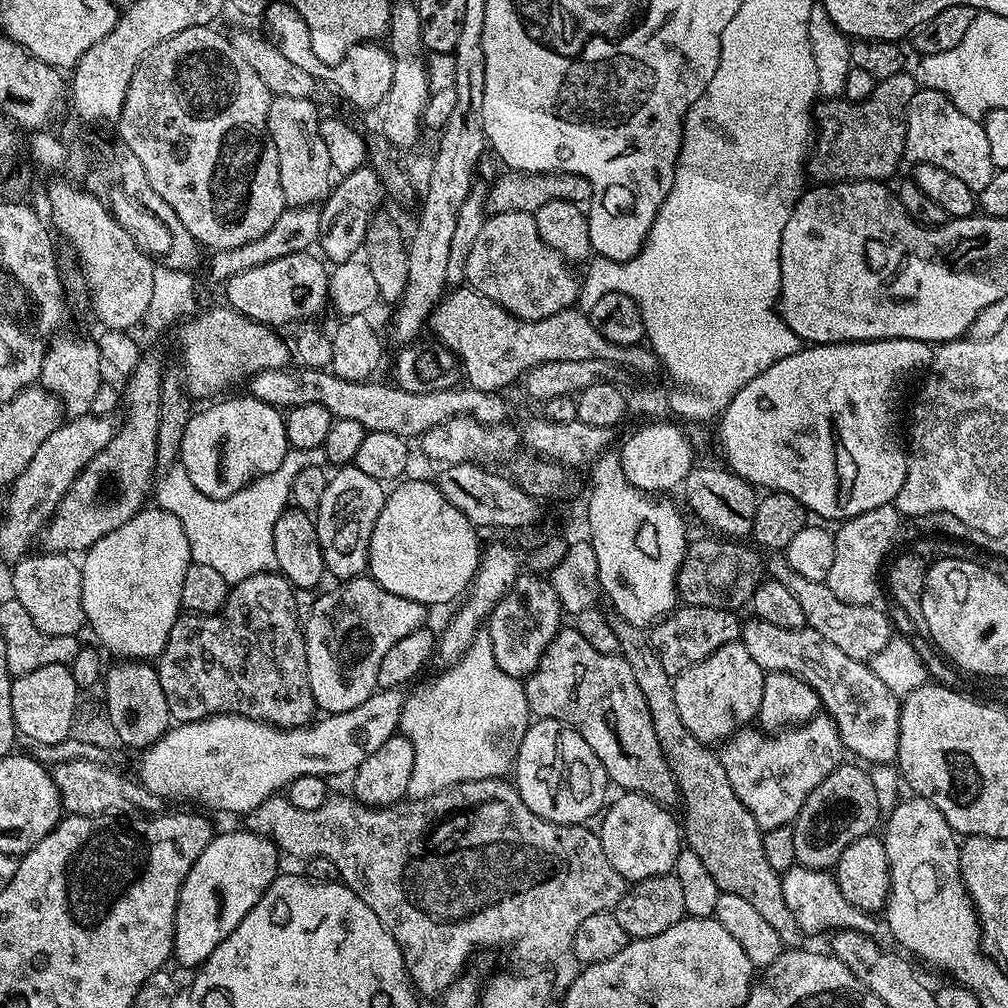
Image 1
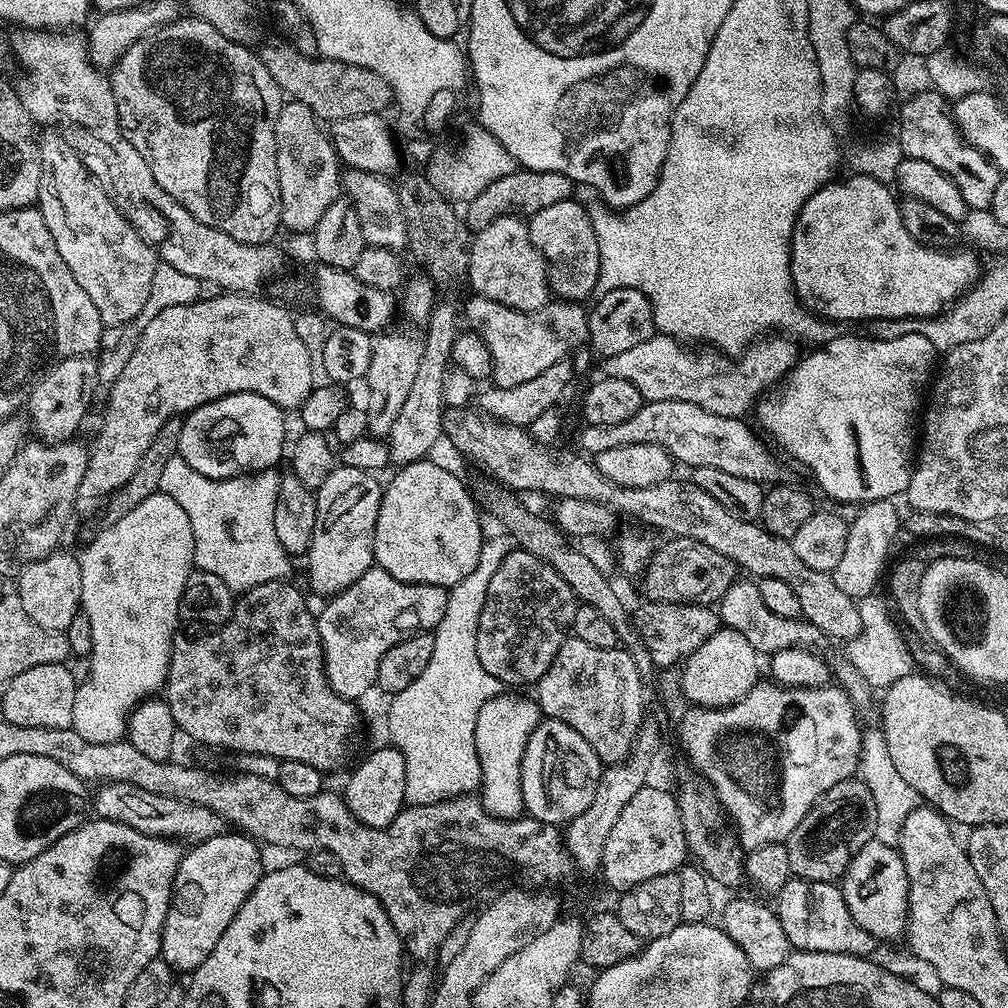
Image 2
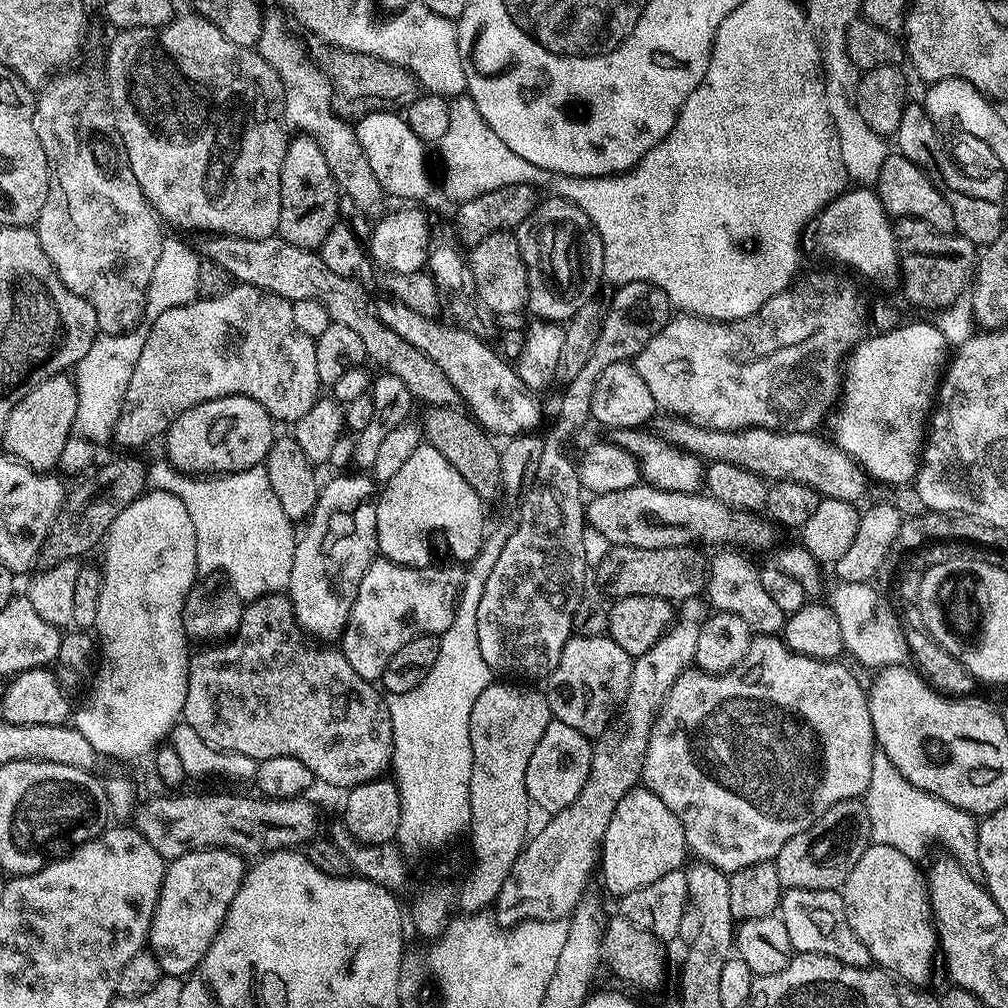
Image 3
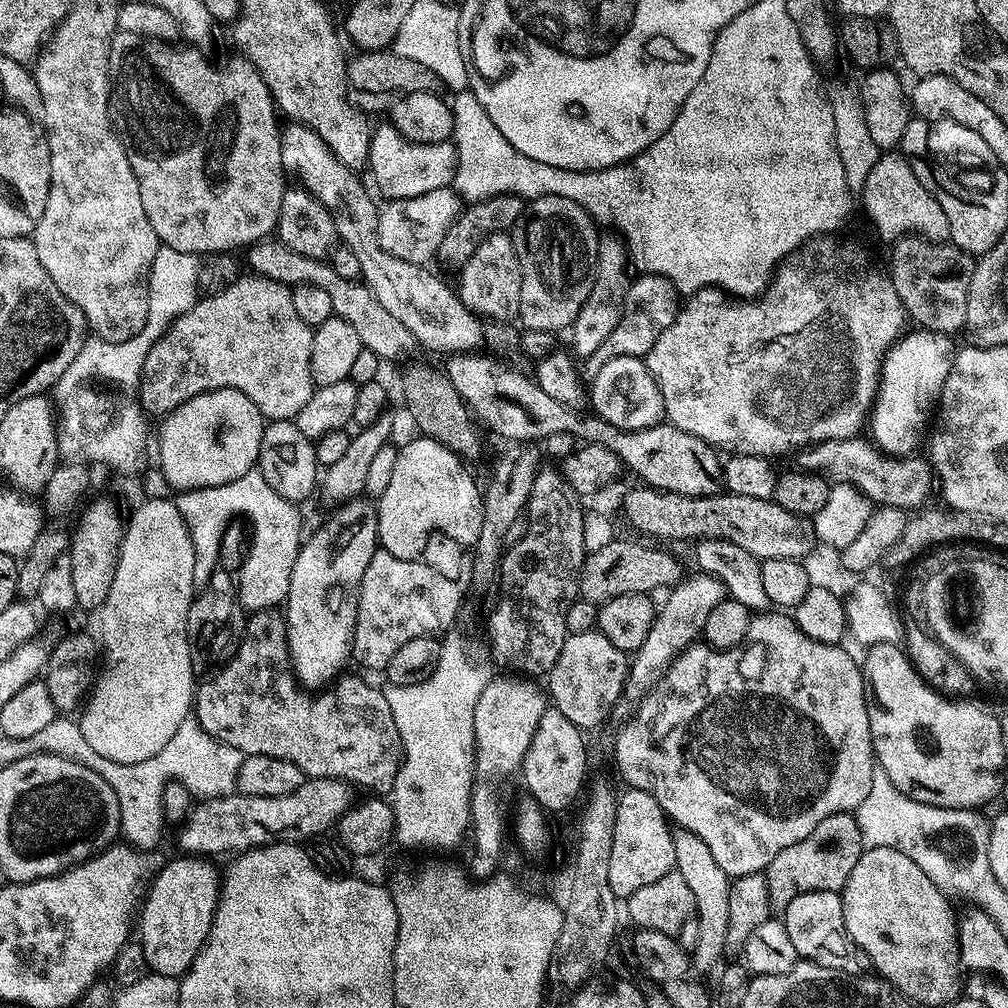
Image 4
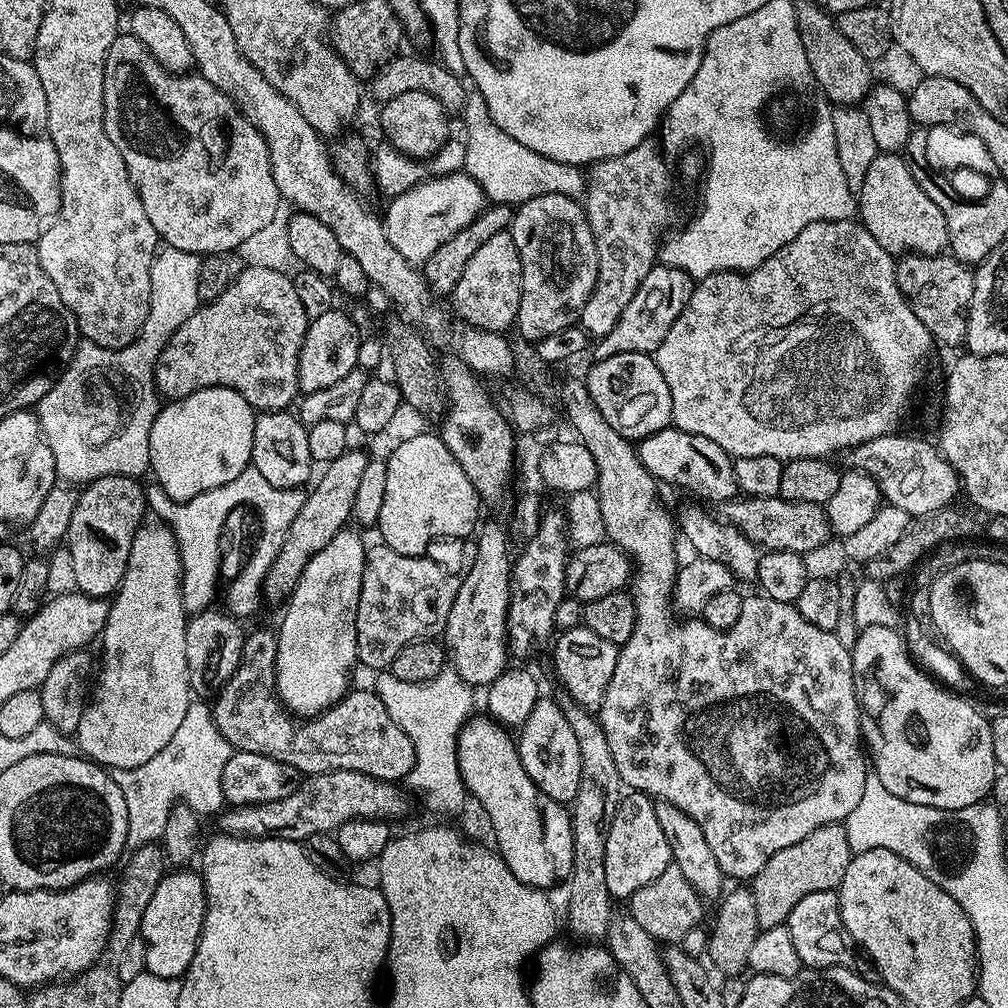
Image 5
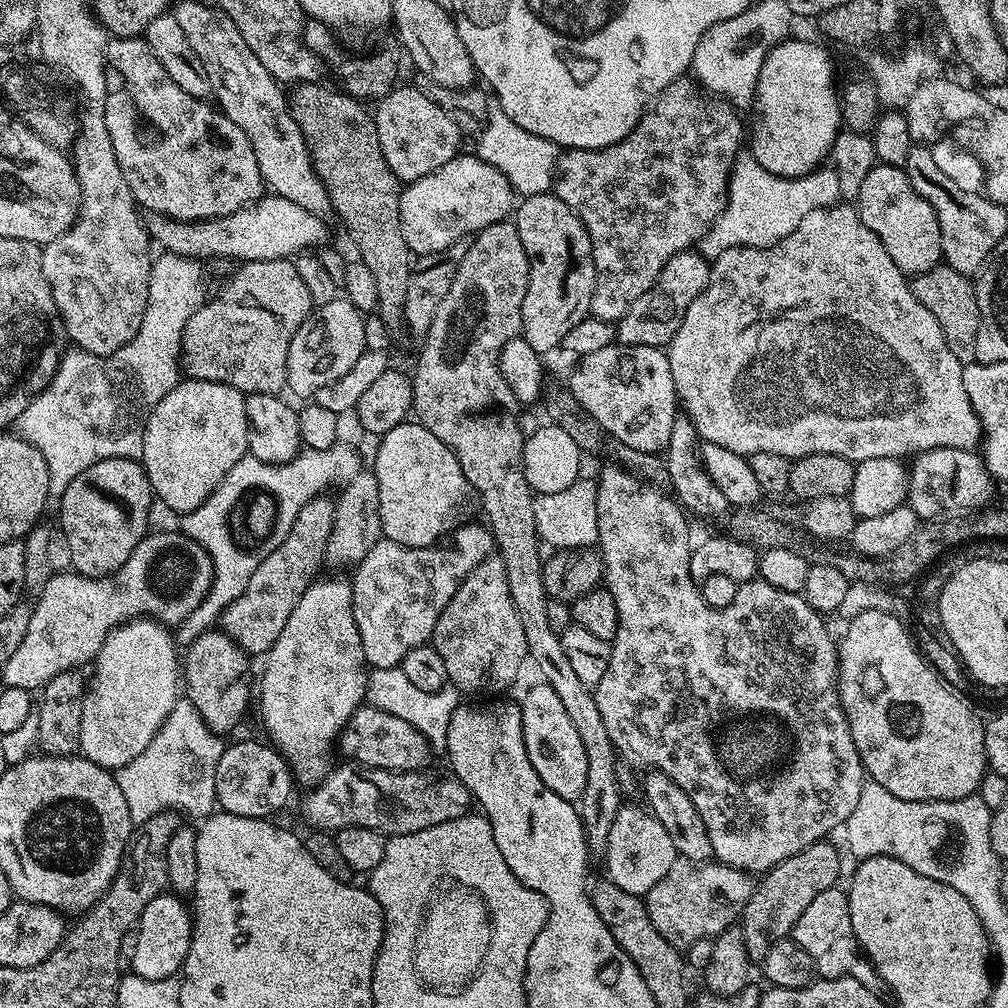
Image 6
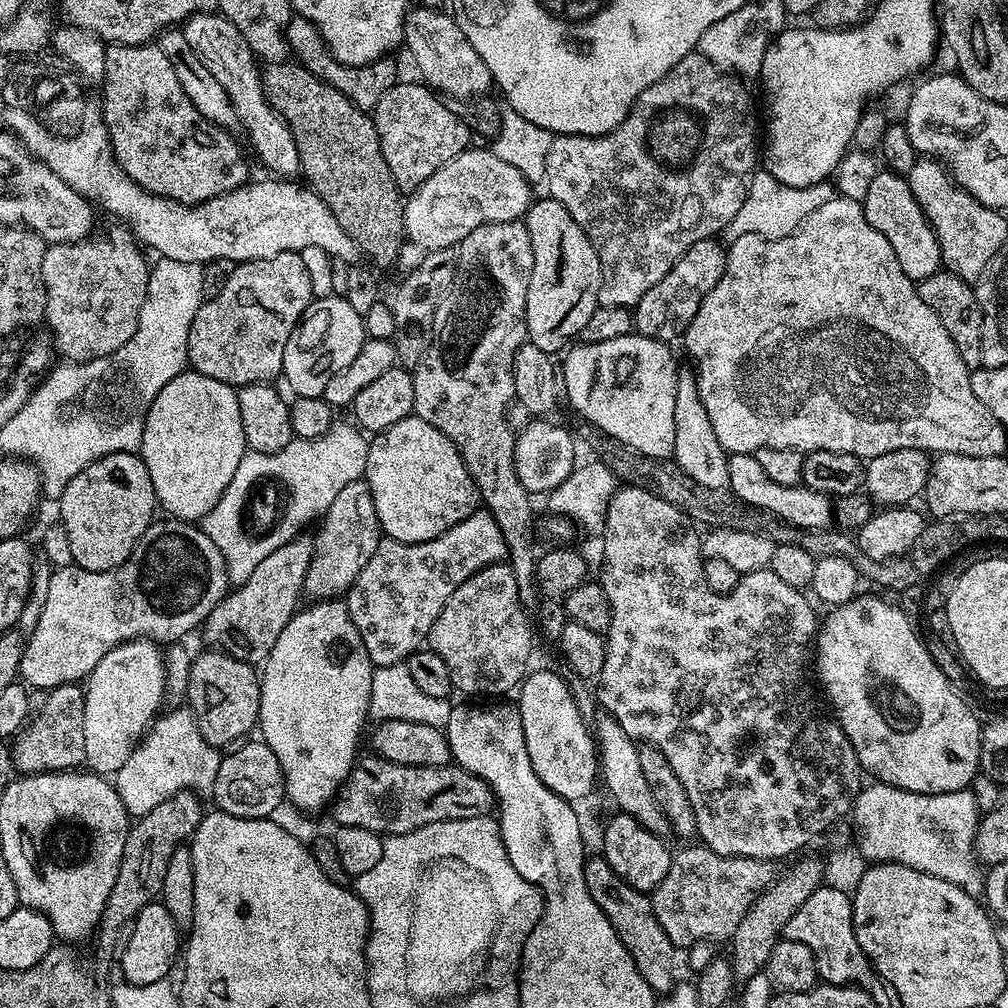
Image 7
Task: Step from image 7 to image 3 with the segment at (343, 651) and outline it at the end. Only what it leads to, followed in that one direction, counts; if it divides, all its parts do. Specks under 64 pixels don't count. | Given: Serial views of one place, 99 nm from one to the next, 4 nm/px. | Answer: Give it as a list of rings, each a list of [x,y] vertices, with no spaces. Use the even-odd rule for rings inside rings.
[[[336,474],[328,485],[320,488],[316,508],[306,524],[308,529],[297,539],[294,566],[290,570],[290,582],[286,589],[296,620],[303,625],[309,635],[324,642],[331,641],[328,640],[331,636],[336,638],[343,633],[344,625],[348,623],[350,610],[354,606],[354,598],[358,594],[358,586],[362,582],[362,574],[366,574],[366,570],[378,556],[376,547],[377,481],[368,474],[344,475],[348,474]]]

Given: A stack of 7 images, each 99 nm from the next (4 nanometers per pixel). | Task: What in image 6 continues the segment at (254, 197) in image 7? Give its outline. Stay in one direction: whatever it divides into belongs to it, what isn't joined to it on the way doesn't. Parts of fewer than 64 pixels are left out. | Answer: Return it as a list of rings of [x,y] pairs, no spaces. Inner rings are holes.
[[[275,194],[265,195],[255,206],[249,206],[224,216],[221,220],[179,222],[167,218],[153,219],[150,232],[161,249],[177,252],[180,256],[205,258],[204,256],[229,256],[235,262],[249,260],[282,260],[307,253],[315,244],[323,245],[324,223],[319,216],[302,210],[295,202]]]

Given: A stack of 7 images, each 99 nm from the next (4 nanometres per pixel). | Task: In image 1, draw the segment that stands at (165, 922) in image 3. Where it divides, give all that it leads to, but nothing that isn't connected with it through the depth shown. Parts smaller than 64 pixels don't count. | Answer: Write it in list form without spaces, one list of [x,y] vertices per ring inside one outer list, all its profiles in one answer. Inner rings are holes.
[[[247,830],[213,835],[206,850],[198,854],[198,862],[190,866],[190,874],[186,874],[178,894],[172,943],[175,963],[191,970],[199,969],[276,881],[281,871],[280,859],[280,849],[265,836]]]

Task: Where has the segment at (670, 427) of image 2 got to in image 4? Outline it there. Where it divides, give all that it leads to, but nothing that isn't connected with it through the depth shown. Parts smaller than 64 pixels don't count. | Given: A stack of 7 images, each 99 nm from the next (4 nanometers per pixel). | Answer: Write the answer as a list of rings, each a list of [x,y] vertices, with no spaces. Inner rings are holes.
[[[867,439],[823,440],[803,449],[803,471],[815,472],[829,482],[849,484],[867,496],[873,505],[885,508],[916,510],[925,503],[928,491],[934,488],[934,473],[929,461],[917,458],[893,458],[880,452]]]

